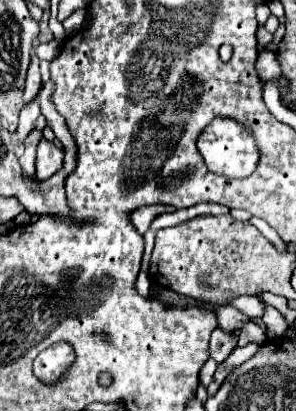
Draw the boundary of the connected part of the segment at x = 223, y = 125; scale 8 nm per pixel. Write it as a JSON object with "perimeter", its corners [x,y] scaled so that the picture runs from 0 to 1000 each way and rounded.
{"perimeter":[[[726,285],[672,328],[666,338],[666,363],[693,387],[693,401],[706,406],[713,421],[760,426],[774,436],[828,436],[841,431],[868,401],[875,401],[875,353],[848,324],[848,309],[828,299],[807,299],[780,285]]]}

